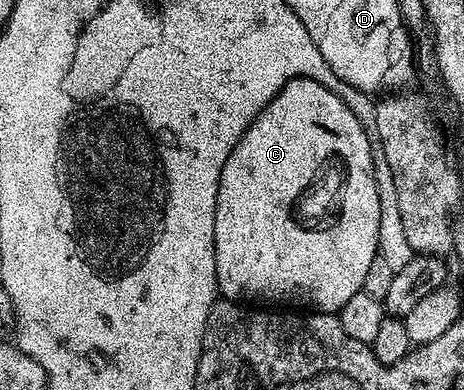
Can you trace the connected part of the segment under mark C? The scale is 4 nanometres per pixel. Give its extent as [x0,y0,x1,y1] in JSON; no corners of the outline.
[215,77,383,314]

